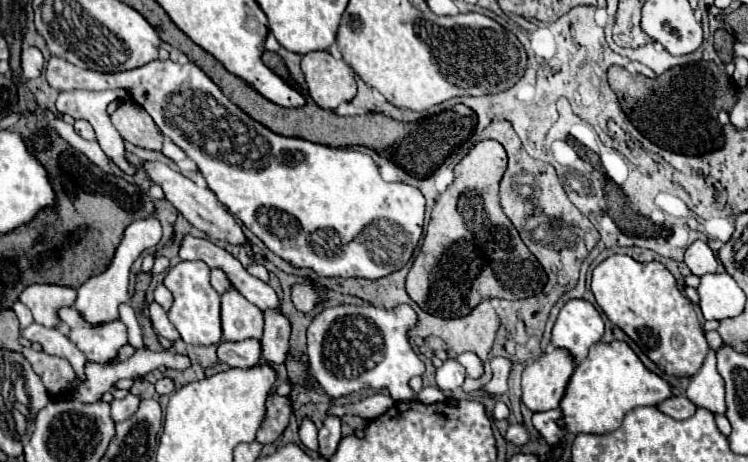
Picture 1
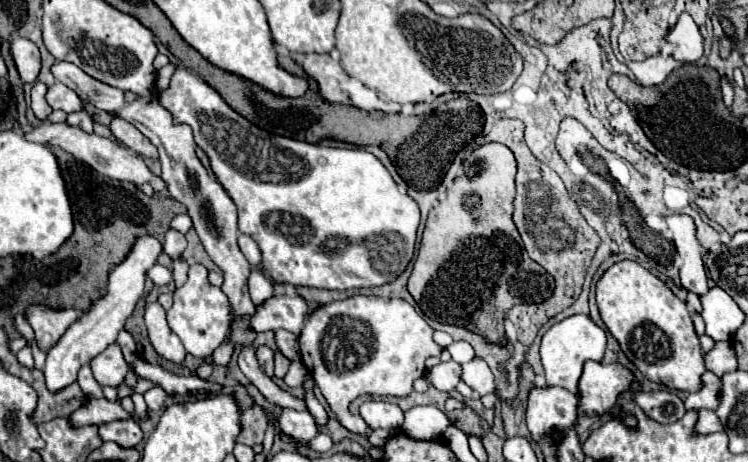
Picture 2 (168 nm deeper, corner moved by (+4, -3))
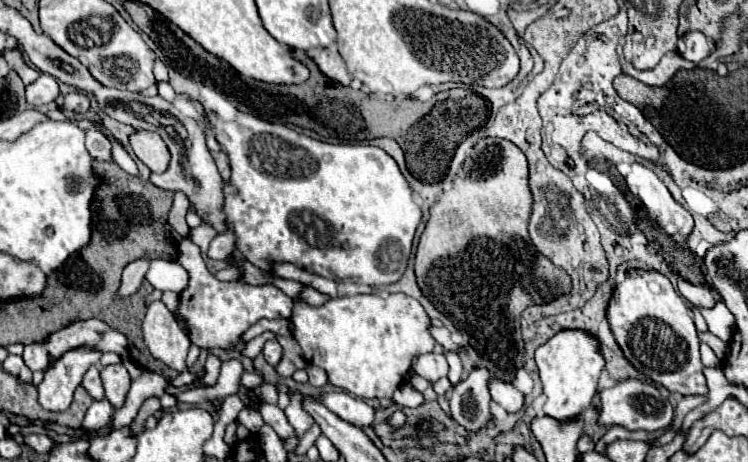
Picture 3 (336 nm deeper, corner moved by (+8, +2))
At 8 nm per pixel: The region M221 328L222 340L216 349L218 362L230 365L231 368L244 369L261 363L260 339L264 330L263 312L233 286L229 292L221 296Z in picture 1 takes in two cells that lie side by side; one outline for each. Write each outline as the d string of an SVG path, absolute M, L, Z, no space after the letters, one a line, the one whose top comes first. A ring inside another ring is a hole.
M231 286L230 291L221 296L221 328L222 339L226 341L260 340L264 330L263 312Z
M258 339L243 341L221 340L217 345L218 362L230 365L231 368L249 368L262 361L261 343Z

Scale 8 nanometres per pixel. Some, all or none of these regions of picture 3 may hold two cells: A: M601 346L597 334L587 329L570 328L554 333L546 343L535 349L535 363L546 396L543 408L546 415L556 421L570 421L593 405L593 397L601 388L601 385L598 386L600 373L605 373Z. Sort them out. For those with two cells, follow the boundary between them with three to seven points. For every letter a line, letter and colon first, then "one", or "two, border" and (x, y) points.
A: one

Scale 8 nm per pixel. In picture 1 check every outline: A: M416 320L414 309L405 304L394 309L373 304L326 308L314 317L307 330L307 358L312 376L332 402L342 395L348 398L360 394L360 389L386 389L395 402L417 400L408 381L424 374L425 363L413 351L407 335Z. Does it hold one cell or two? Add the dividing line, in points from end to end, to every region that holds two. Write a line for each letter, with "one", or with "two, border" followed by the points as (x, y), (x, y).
A: one

